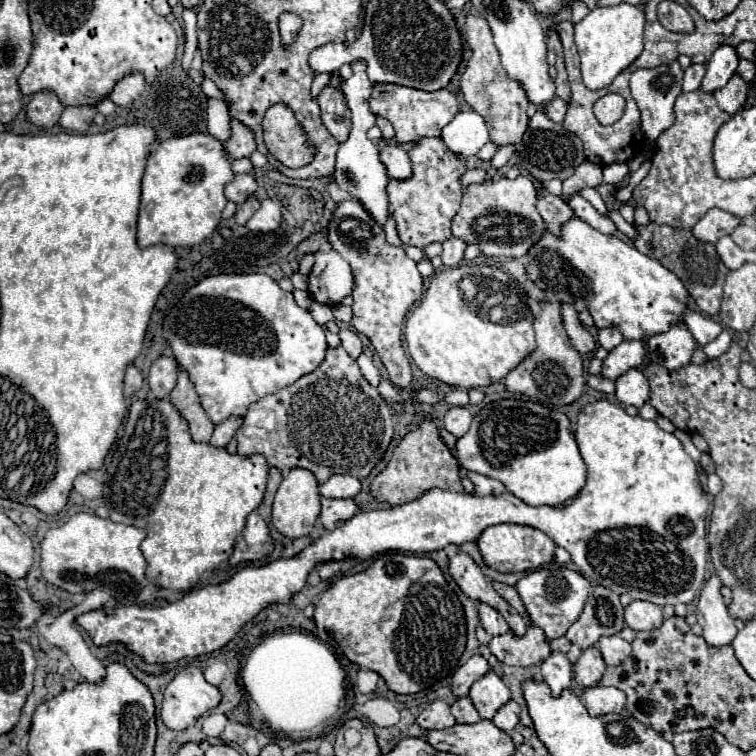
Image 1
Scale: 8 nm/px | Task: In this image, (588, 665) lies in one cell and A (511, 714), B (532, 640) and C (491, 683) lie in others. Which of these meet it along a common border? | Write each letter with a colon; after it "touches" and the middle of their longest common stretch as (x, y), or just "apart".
A: apart
B: apart
C: apart

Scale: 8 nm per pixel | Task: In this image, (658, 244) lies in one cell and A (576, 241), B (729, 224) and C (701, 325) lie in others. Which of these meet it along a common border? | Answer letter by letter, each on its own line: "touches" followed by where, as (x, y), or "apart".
A: touches (666, 269)
B: touches (701, 239)
C: touches (705, 313)

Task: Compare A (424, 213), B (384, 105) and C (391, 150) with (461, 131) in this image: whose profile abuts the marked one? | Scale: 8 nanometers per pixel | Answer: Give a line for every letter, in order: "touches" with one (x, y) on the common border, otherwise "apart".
A: touches (448, 148)
B: touches (448, 123)
C: apart

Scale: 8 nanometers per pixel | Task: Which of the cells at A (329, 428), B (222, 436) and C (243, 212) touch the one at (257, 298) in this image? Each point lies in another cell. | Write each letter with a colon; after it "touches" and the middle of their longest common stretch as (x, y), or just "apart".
A: touches (286, 385)
B: touches (228, 417)
C: apart

